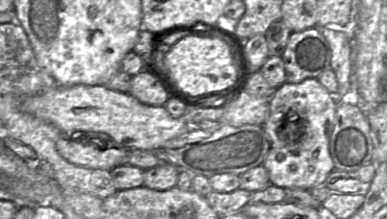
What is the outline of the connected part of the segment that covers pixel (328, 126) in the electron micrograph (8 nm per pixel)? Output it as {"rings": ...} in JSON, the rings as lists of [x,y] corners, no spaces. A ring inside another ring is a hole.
{"rings":[[[307,78],[300,83],[283,83],[269,99],[269,109],[262,127],[270,142],[270,149],[263,162],[268,172],[270,184],[287,188],[299,188],[310,190],[323,185],[327,176],[335,169],[329,151],[330,136],[334,127],[334,119],[337,107],[336,98],[331,95],[318,81],[317,78]],[[299,118],[304,125],[304,133],[295,140],[287,140],[281,134],[281,129],[288,120]]]}

